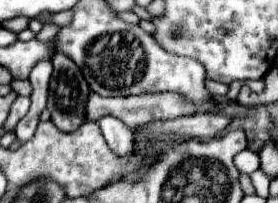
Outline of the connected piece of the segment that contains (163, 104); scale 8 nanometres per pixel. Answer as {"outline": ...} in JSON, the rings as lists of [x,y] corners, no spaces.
{"outline":[[[99,94],[89,96],[89,106],[87,106],[87,120],[99,120],[103,116],[115,116],[121,122],[125,122],[129,128],[137,128],[155,120],[173,120],[179,116],[189,116],[195,112],[205,112],[213,106],[213,100],[207,100],[199,106],[185,102],[183,98],[177,98],[177,94],[141,94],[141,96],[127,96],[127,98],[103,98]]]}

